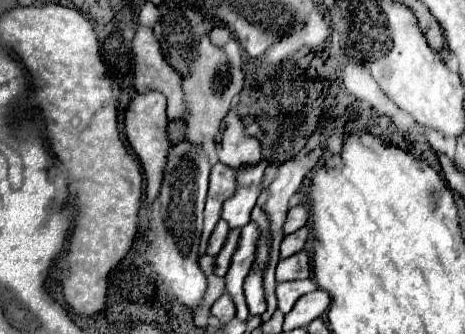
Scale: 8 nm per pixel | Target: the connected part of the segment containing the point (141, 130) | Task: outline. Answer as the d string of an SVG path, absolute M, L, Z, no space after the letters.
M146 91L146 93L136 93L126 109L124 115L124 133L138 155L144 177L146 177L146 199L152 201L158 195L158 185L162 185L162 165L166 165L166 153L170 149L170 141L166 135L168 127L168 117L166 117L166 97L162 97L160 91Z

